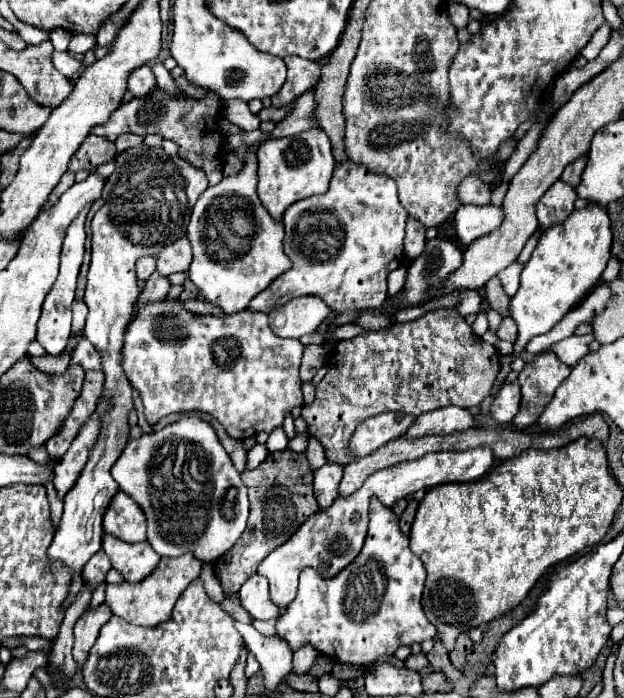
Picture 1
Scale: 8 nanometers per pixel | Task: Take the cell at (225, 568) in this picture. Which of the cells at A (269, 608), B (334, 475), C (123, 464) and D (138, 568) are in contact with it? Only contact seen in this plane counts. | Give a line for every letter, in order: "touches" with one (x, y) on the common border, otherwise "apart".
A: touches (245, 580)
B: touches (313, 490)
C: touches (247, 518)
D: apart

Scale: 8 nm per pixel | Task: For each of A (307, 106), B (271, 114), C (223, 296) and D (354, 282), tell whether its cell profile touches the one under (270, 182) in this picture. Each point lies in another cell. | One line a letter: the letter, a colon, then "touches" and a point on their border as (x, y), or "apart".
A: touches (296, 134)
B: apart
C: touches (257, 192)
D: touches (310, 196)

